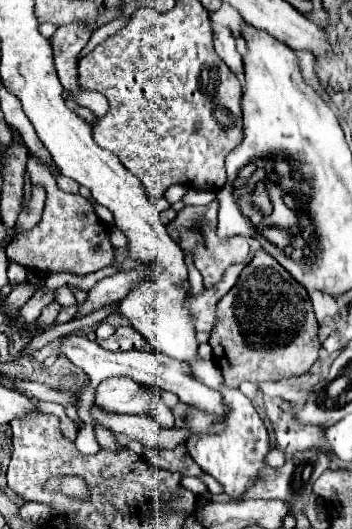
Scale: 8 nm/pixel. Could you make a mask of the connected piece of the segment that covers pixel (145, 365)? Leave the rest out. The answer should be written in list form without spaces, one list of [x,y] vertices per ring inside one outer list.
[[[67,336],[61,342],[61,352],[75,364],[79,366],[89,378],[90,385],[87,390],[80,397],[77,413],[81,419],[84,419],[86,425],[81,429],[75,439],[75,446],[83,454],[96,454],[100,450],[94,433],[94,422],[90,414],[90,407],[95,399],[95,390],[97,384],[105,378],[113,378],[113,376],[129,376],[131,380],[135,380],[137,384],[143,386],[153,386],[159,390],[169,390],[175,392],[179,396],[181,402],[185,404],[193,404],[201,410],[207,412],[215,412],[215,414],[223,414],[225,412],[225,404],[221,400],[219,392],[213,392],[211,388],[205,388],[205,384],[193,380],[193,374],[189,372],[189,368],[185,368],[185,364],[181,364],[179,360],[169,360],[169,356],[161,356],[161,352],[149,352],[149,350],[133,350],[133,352],[111,352],[101,348],[99,344],[91,342],[85,336]]]

